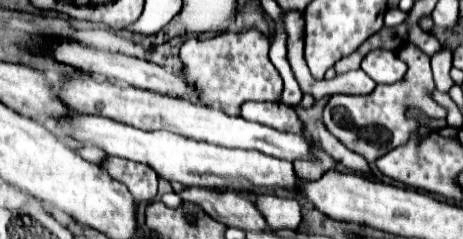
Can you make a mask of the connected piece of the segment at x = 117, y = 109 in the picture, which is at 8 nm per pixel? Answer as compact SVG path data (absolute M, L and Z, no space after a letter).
M92 76L82 78L70 78L60 86L60 98L70 106L78 108L80 112L108 116L112 120L120 120L122 124L140 128L140 130L168 130L172 134L180 134L198 142L208 142L216 146L226 148L246 148L246 150L258 150L274 158L290 160L296 158L310 158L310 142L298 134L286 134L278 132L270 126L244 120L240 116L228 116L226 112L220 112L220 108L208 108L204 104L194 104L190 100L164 96L132 86L116 86L108 80L98 80Z

